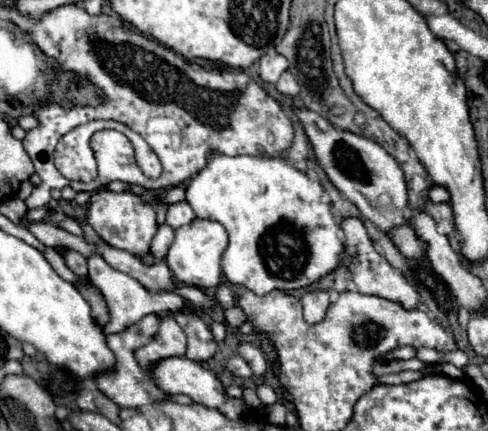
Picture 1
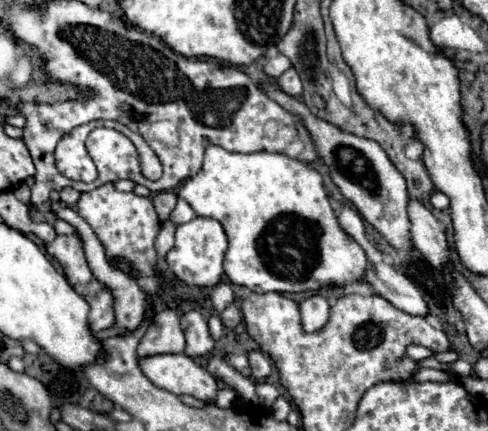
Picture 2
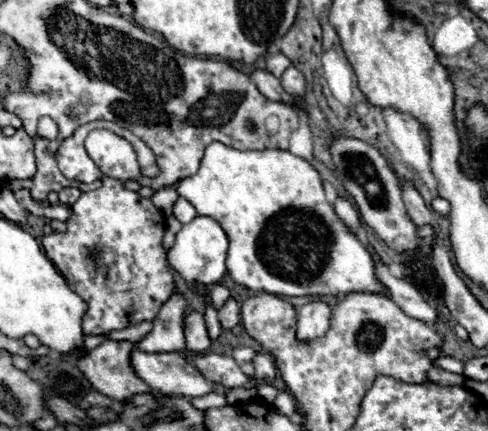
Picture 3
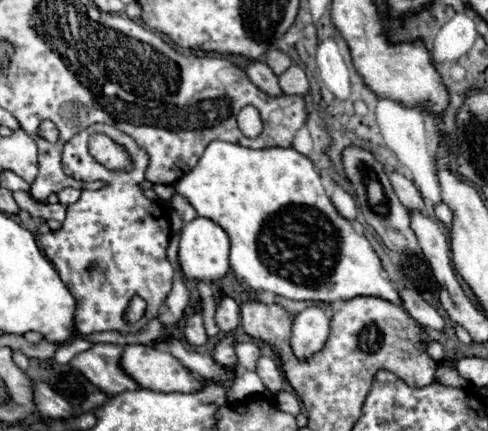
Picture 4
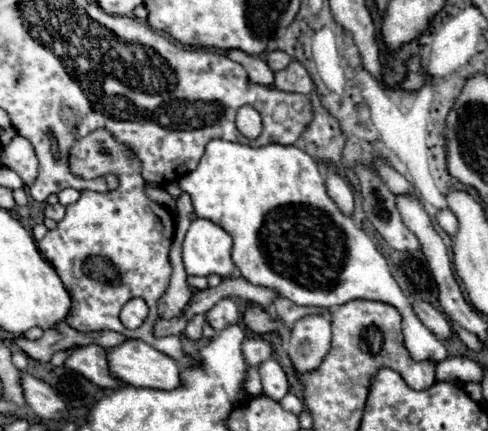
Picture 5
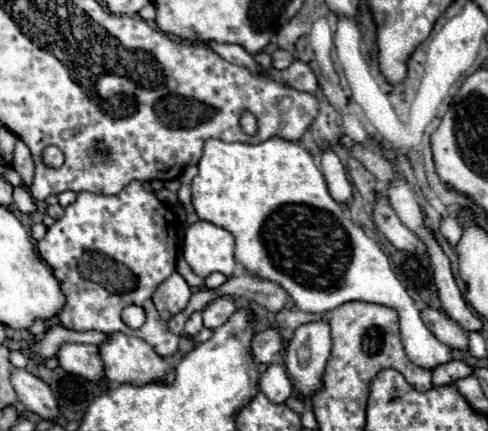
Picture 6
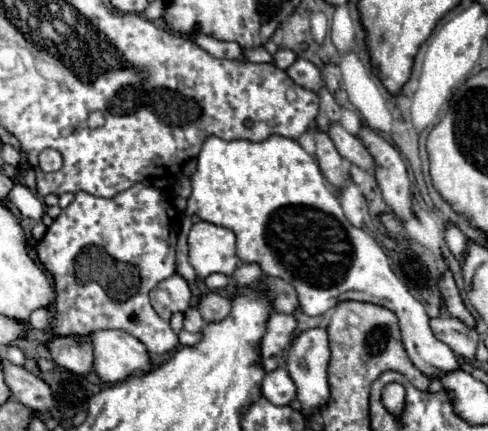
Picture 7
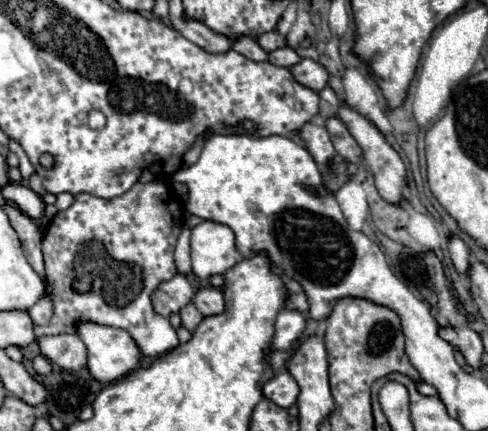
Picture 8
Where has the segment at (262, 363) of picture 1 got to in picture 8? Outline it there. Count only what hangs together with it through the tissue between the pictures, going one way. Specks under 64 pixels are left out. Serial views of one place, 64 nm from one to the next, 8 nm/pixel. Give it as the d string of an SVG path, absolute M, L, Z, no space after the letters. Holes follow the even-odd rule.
M286 370L278 372L272 380L268 380L262 390L264 390L264 396L274 404L278 404L280 408L290 408L292 404L296 404L296 398L300 392L296 380Z

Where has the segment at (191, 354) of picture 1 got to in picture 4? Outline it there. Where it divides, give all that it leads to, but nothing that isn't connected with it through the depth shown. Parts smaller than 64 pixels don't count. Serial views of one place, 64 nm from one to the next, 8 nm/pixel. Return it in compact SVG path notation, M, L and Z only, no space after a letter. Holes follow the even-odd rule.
M192 314L186 318L184 324L184 338L188 344L192 346L202 346L206 344L206 332L204 332L204 324L202 324L202 314Z

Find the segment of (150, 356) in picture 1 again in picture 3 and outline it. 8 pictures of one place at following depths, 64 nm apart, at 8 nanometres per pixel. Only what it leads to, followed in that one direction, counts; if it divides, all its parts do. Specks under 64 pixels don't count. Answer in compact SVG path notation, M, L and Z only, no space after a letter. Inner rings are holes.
M174 290L153 320L150 334L138 344L142 352L178 352L184 350L184 308L186 298Z

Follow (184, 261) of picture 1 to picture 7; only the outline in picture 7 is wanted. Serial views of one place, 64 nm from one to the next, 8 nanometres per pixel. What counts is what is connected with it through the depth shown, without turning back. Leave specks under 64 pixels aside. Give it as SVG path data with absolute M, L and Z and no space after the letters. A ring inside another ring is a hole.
M212 222L194 224L188 234L188 246L190 264L196 270L196 276L202 280L214 272L230 276L240 264L234 240L236 236L228 228L216 226Z

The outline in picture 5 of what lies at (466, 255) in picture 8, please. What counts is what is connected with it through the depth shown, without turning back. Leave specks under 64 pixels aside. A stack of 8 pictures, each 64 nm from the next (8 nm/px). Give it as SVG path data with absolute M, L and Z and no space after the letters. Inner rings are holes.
M442 210L442 212L438 212L438 224L440 224L440 228L448 234L448 236L454 236L456 232L458 232L458 220L456 220L456 216L450 212L450 210Z

